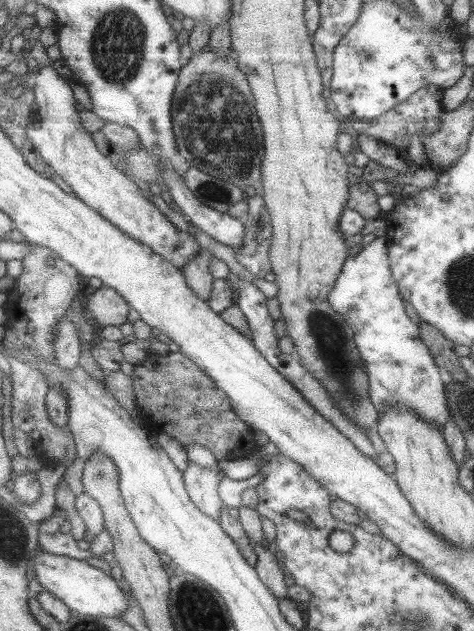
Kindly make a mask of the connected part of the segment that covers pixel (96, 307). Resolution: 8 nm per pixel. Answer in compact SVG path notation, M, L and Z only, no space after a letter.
M101 286L88 297L87 309L97 322L106 326L120 326L128 322L131 305L114 288Z

